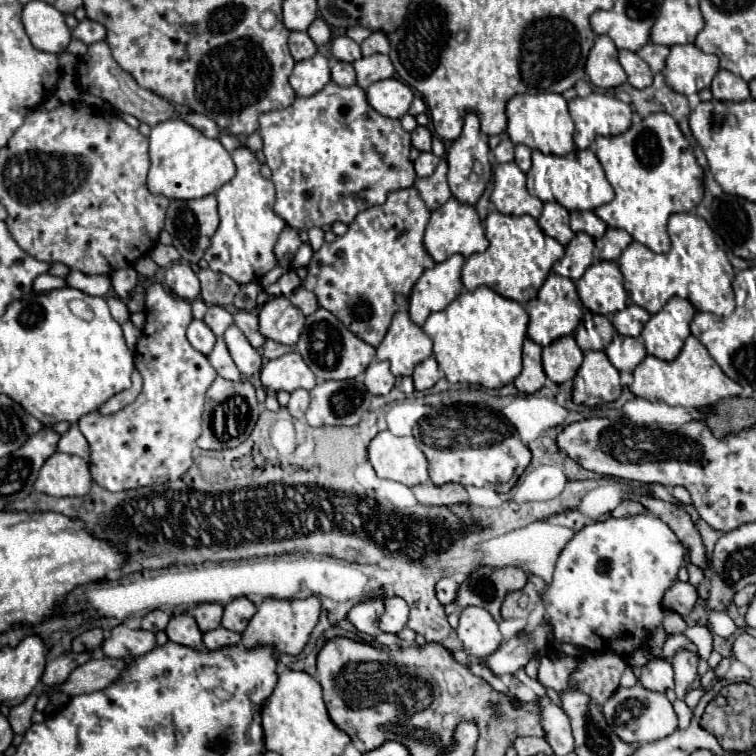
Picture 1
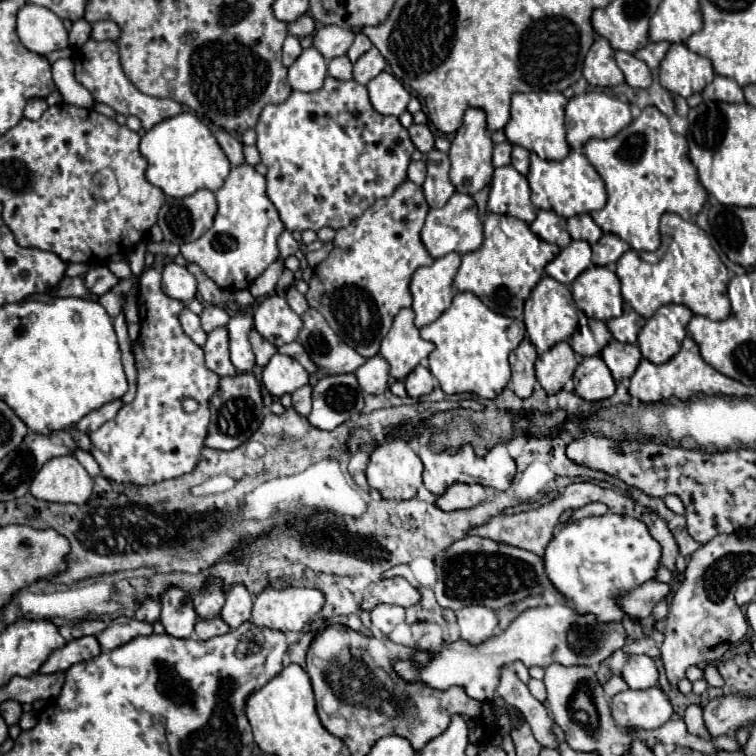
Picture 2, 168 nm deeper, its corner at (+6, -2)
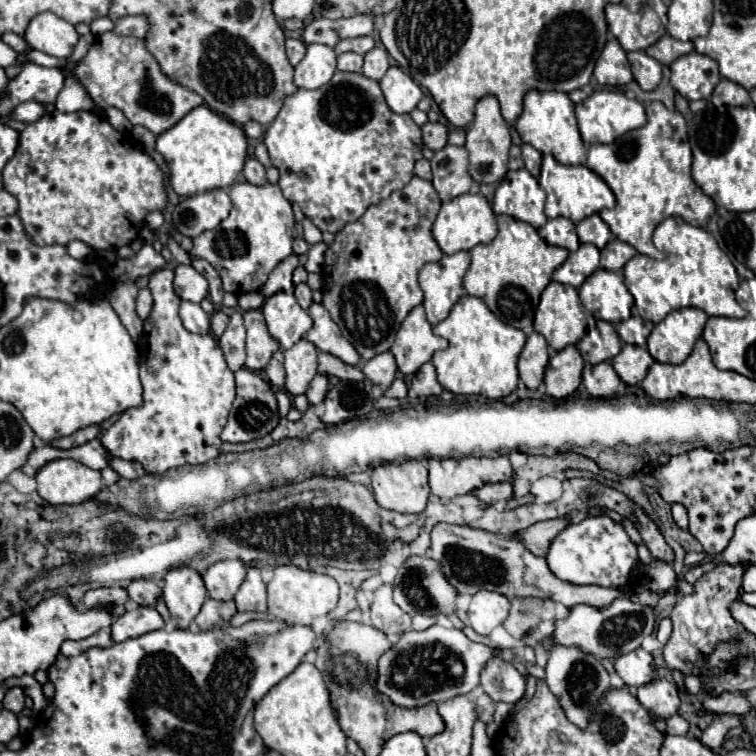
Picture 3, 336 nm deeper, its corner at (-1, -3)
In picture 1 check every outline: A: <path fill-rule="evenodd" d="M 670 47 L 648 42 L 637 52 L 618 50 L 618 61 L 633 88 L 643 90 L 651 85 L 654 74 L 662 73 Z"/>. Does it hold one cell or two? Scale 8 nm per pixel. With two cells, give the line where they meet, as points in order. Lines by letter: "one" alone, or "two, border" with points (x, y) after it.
A: two, border (636, 52), (645, 63), (653, 74)

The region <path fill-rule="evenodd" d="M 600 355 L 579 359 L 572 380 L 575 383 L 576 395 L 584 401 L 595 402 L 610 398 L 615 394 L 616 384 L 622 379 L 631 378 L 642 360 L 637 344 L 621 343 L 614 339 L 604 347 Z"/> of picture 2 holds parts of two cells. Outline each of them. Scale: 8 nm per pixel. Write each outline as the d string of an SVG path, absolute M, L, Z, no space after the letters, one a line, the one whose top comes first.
M612 339L604 348L600 357L611 371L612 379L619 383L622 379L631 378L642 360L638 345Z
M600 355L579 359L572 380L574 393L584 401L601 401L615 394L617 383Z

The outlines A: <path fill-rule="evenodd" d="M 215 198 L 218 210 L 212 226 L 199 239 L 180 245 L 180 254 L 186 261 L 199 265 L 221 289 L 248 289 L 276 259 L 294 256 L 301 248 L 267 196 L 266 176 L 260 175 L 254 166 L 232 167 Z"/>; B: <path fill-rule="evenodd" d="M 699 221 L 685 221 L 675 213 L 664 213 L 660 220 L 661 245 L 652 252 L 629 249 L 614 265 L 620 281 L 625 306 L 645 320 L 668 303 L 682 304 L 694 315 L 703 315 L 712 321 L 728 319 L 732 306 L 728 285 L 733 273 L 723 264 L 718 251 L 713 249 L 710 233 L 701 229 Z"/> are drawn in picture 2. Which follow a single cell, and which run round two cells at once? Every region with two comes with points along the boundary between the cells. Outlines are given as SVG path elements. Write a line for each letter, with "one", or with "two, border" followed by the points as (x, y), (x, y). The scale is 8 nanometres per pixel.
A: two, border (285, 228), (277, 239), (280, 257)
B: one

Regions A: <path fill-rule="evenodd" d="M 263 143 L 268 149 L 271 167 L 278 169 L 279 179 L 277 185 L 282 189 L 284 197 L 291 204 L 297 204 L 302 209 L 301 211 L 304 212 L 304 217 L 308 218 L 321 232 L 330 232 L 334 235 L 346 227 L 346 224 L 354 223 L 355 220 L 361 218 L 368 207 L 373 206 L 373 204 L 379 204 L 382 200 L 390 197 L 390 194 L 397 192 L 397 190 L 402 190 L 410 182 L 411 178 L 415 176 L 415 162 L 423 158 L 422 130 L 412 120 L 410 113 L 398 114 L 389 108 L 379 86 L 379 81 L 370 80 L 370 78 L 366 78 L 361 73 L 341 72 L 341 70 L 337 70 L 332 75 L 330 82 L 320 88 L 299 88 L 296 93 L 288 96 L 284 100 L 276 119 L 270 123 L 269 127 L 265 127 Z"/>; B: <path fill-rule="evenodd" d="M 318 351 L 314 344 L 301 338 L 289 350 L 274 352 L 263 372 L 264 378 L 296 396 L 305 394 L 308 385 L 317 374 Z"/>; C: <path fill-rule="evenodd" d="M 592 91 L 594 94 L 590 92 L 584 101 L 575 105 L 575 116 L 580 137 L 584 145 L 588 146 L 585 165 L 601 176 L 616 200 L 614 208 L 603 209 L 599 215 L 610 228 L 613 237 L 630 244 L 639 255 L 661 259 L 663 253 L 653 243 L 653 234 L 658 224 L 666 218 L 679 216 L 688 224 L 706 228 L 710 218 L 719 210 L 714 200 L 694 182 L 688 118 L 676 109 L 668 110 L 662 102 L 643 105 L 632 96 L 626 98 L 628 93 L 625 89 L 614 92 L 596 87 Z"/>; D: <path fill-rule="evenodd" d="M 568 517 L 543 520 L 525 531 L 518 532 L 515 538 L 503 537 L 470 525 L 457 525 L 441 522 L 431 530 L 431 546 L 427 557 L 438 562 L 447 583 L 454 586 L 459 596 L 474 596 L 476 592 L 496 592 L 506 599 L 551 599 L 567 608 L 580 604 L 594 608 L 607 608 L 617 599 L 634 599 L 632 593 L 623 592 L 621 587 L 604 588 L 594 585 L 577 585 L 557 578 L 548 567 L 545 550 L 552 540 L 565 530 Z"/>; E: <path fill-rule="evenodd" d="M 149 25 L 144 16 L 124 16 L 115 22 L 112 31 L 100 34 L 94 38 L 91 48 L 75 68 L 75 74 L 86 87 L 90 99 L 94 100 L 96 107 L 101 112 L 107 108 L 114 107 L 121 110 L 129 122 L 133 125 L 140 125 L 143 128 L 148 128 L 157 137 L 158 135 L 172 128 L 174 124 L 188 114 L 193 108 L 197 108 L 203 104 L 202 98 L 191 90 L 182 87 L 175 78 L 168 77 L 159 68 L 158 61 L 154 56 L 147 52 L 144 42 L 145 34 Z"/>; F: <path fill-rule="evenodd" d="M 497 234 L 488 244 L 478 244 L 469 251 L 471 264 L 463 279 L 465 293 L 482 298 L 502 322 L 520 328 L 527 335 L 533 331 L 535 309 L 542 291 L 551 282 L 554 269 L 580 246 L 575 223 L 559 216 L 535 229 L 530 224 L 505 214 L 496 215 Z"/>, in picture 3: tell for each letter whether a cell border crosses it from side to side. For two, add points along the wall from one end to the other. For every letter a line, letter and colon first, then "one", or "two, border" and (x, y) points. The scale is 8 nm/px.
A: one
B: two, border (283, 351), (284, 369), (283, 387)
C: two, border (645, 105), (646, 121), (640, 127), (627, 131), (610, 143), (596, 142), (588, 146)
D: two, border (515, 539), (519, 539), (532, 552), (543, 557)
E: two, border (111, 31), (120, 35), (133, 35), (143, 39)
F: two, border (537, 229), (537, 233), (547, 243), (564, 247), (569, 252)

